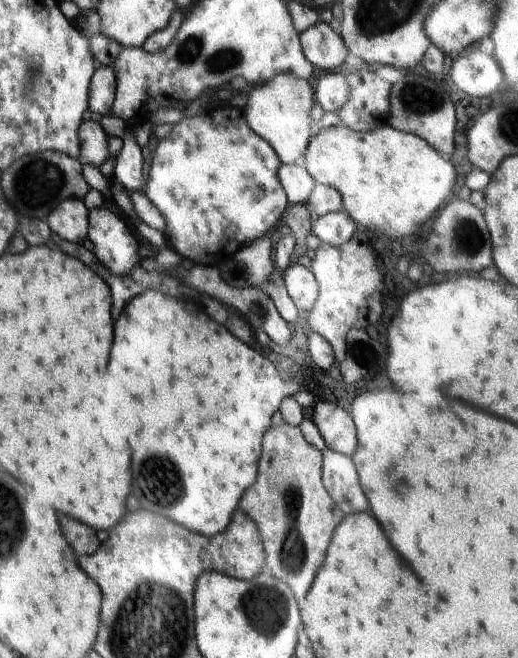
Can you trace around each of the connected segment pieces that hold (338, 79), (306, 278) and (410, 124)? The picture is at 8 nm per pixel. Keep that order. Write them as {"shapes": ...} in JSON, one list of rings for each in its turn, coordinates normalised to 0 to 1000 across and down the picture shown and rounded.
{"shapes":[[[[664,109],[618,111],[606,122],[608,150],[631,169],[651,170],[672,152],[674,125]]],[[[568,397],[546,413],[546,424],[556,447],[583,482],[600,470],[614,450],[616,435],[610,421],[595,406]]],[[[793,108],[770,125],[759,128],[753,141],[753,164],[747,188],[757,195],[801,204],[836,222],[861,243],[876,231],[876,198],[880,173],[876,157],[865,141],[853,135],[824,111]]]]}

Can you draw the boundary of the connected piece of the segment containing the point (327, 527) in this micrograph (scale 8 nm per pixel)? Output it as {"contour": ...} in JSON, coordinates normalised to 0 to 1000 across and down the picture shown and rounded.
{"contour":[[[552,641],[541,647],[525,647],[510,660],[494,729],[479,740],[461,766],[461,774],[496,796],[494,802],[500,805],[510,831],[512,860],[531,877],[558,888],[571,909],[579,909],[579,903],[595,903],[614,863],[625,857],[629,833],[637,827],[645,804],[668,783],[625,742],[622,710],[622,688],[591,672],[579,649],[560,647]]]}

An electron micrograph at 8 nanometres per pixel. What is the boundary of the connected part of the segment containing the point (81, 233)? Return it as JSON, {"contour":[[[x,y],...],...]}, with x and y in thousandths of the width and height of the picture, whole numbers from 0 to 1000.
{"contour":[[[131,301],[95,325],[89,334],[100,357],[141,371],[160,371],[170,362],[172,319],[154,301]]]}

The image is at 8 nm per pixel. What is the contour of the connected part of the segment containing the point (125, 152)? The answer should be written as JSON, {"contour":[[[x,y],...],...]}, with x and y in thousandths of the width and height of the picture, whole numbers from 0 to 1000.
{"contour":[[[243,191],[239,222],[212,254],[218,271],[247,290],[278,287],[278,240],[257,207],[259,195]]]}

